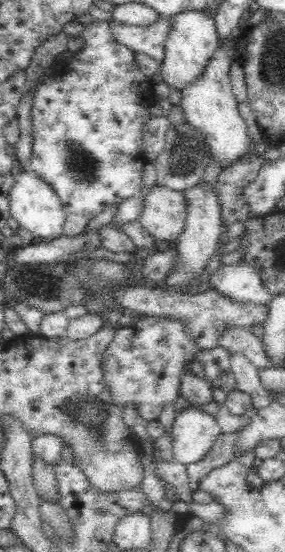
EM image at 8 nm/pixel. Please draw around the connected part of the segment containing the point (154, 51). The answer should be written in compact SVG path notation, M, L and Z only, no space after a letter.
M161 17L157 24L149 26L131 26L110 20L113 38L134 52L144 52L159 63L158 72L164 59L165 36L169 32L169 18Z

